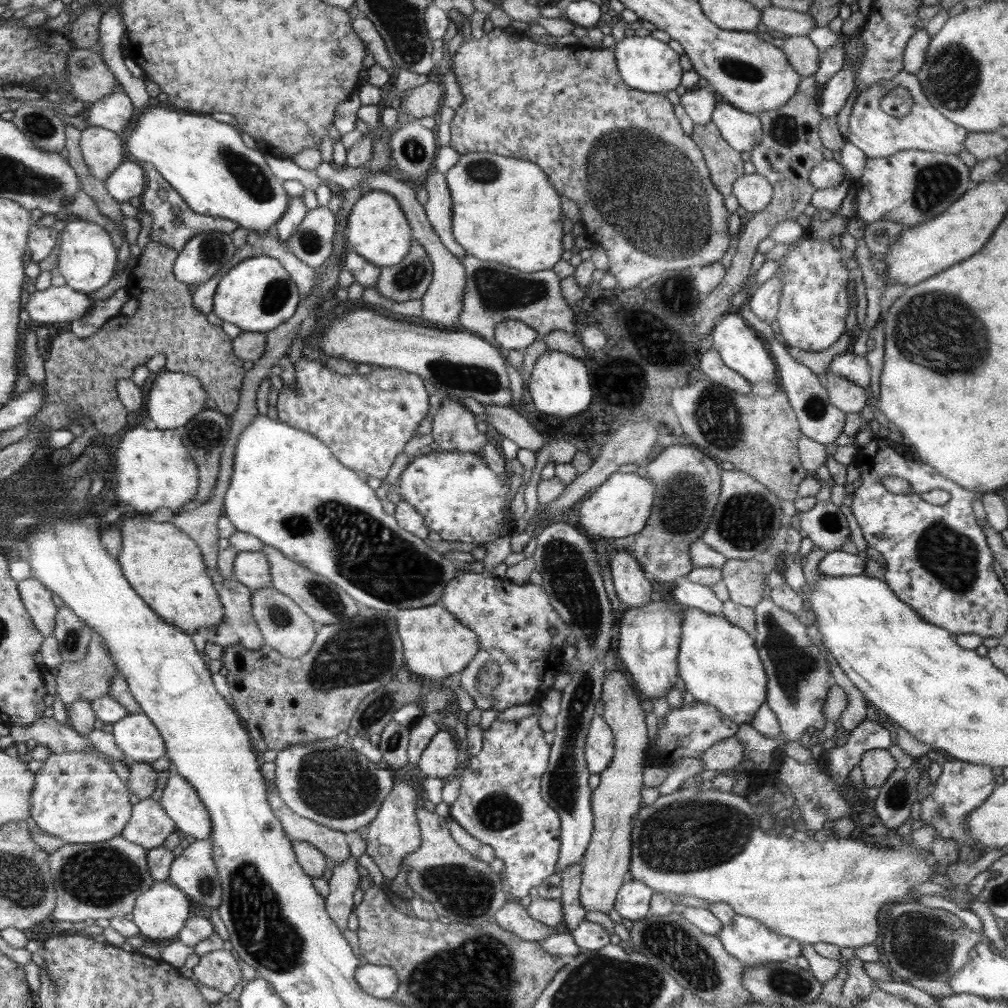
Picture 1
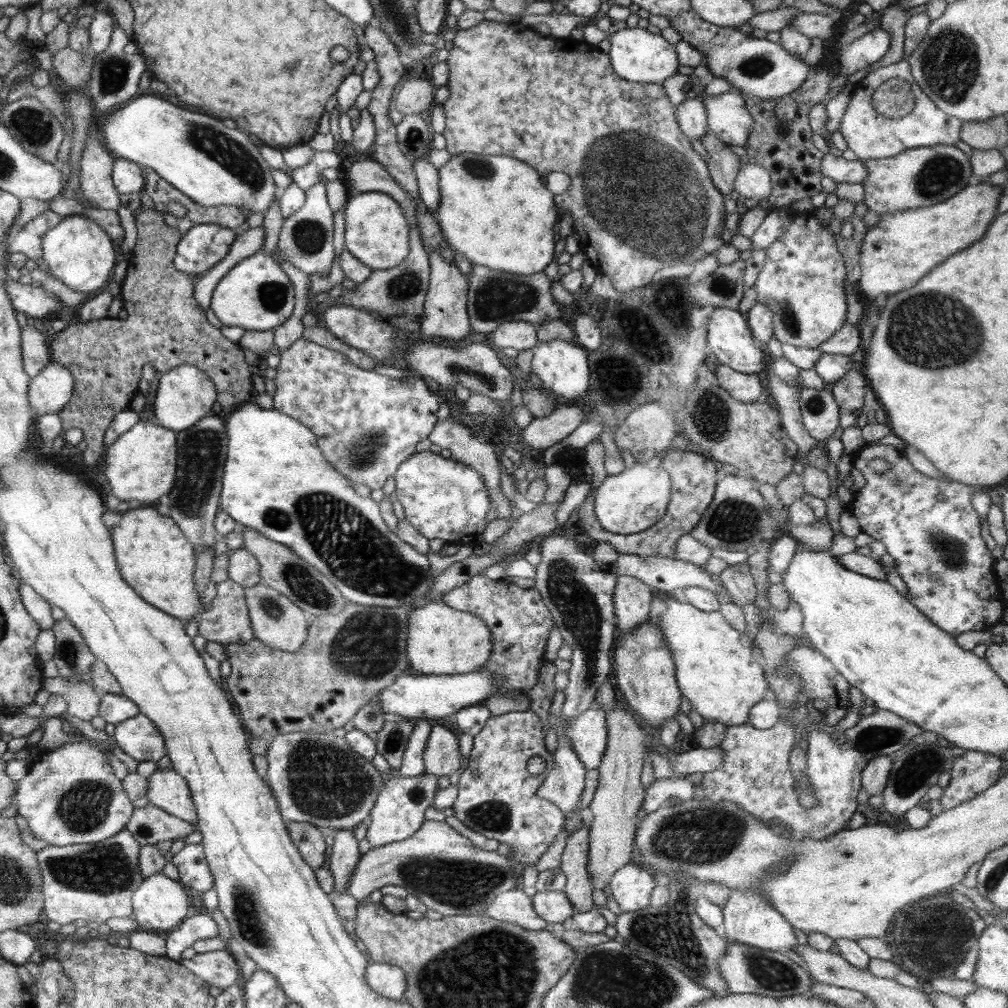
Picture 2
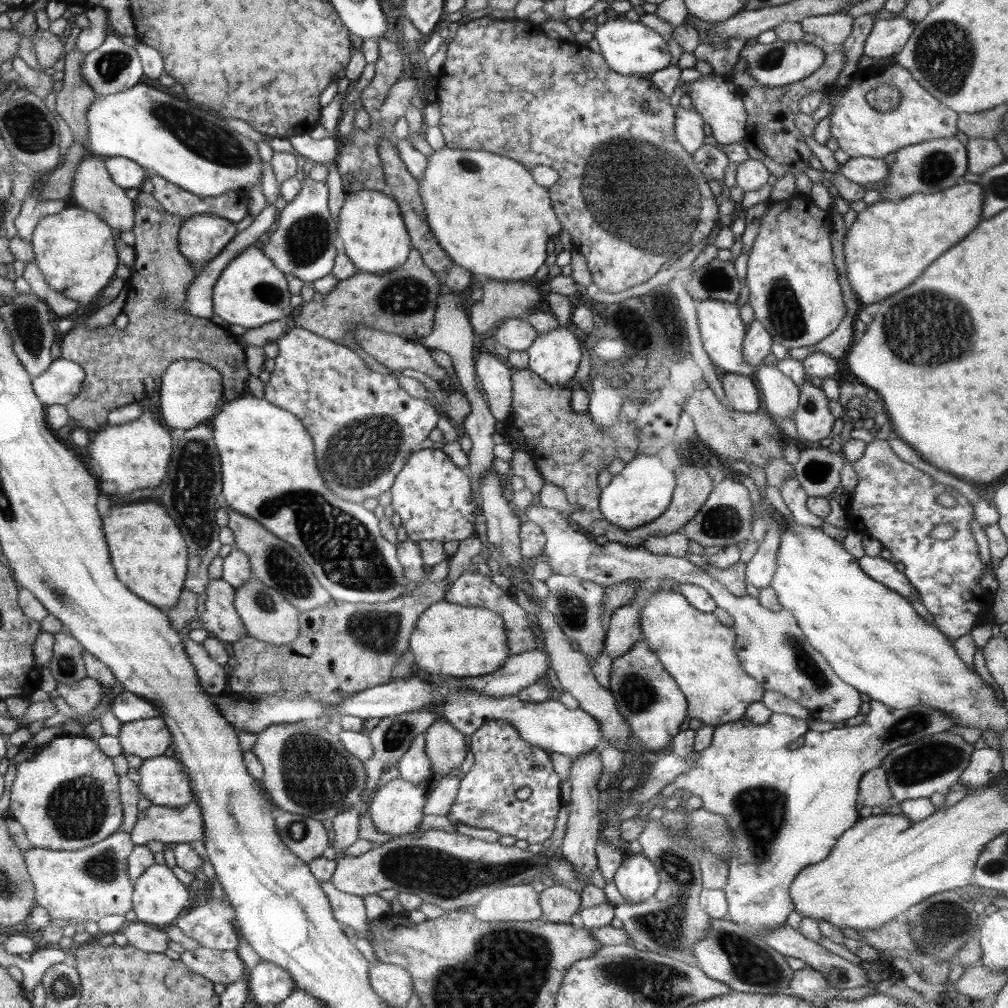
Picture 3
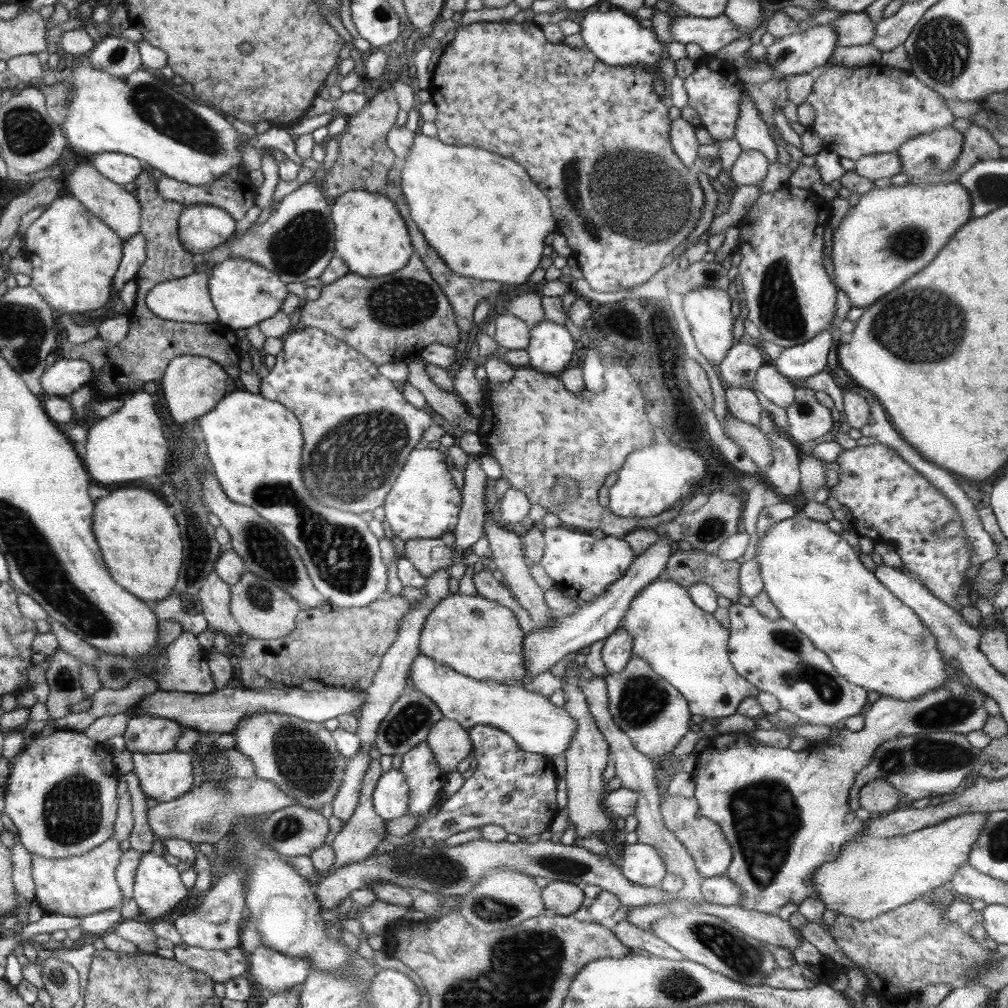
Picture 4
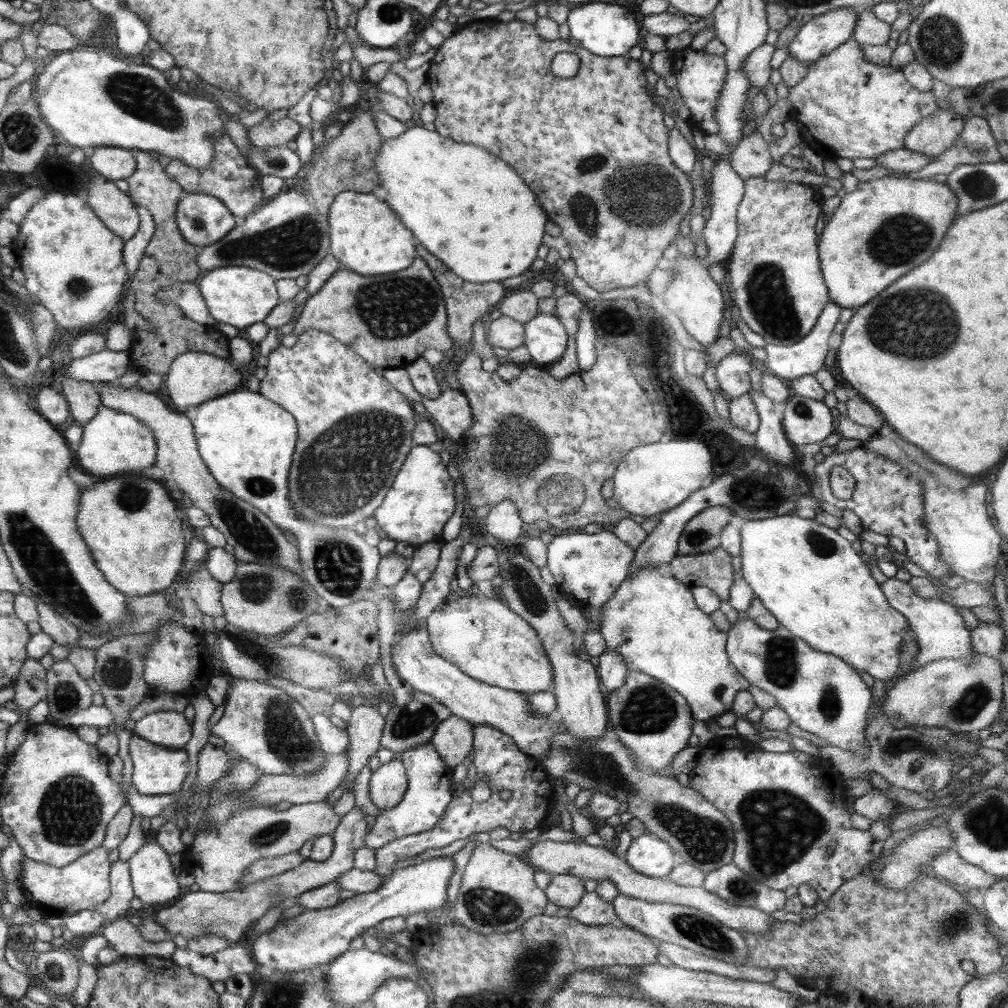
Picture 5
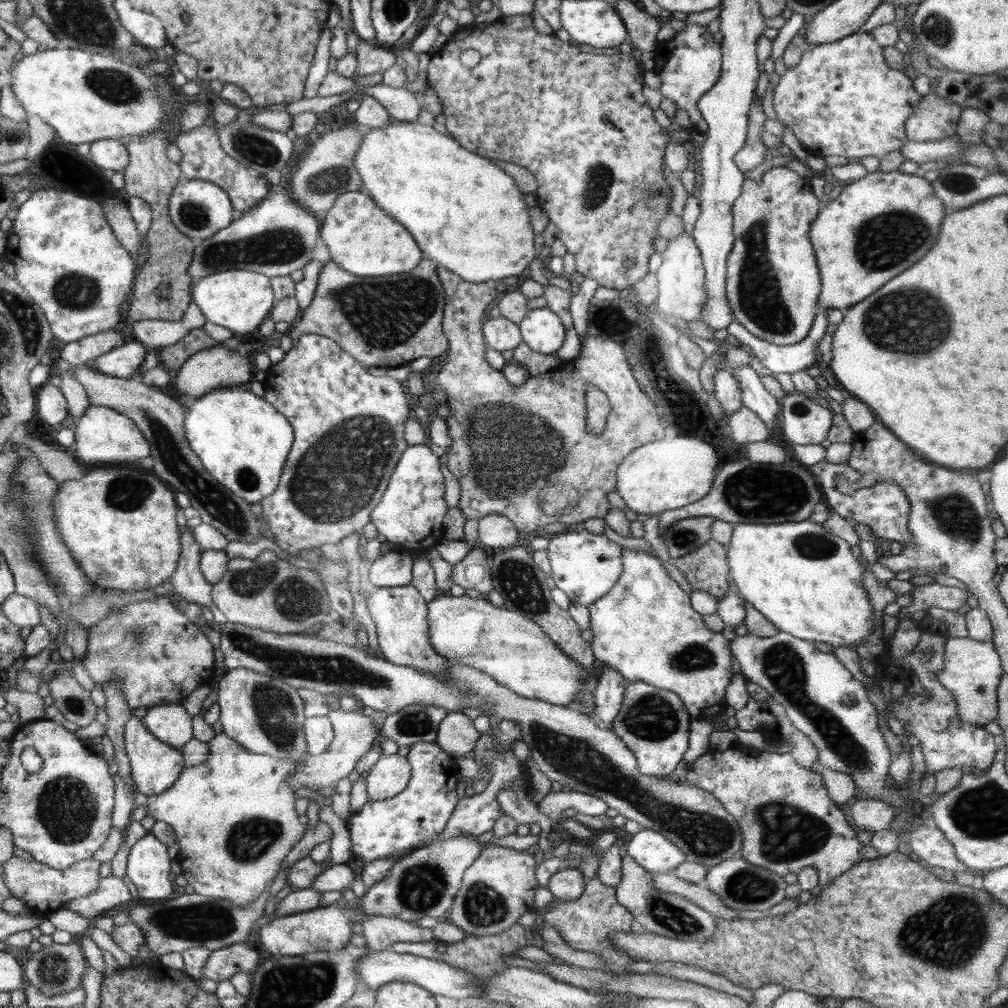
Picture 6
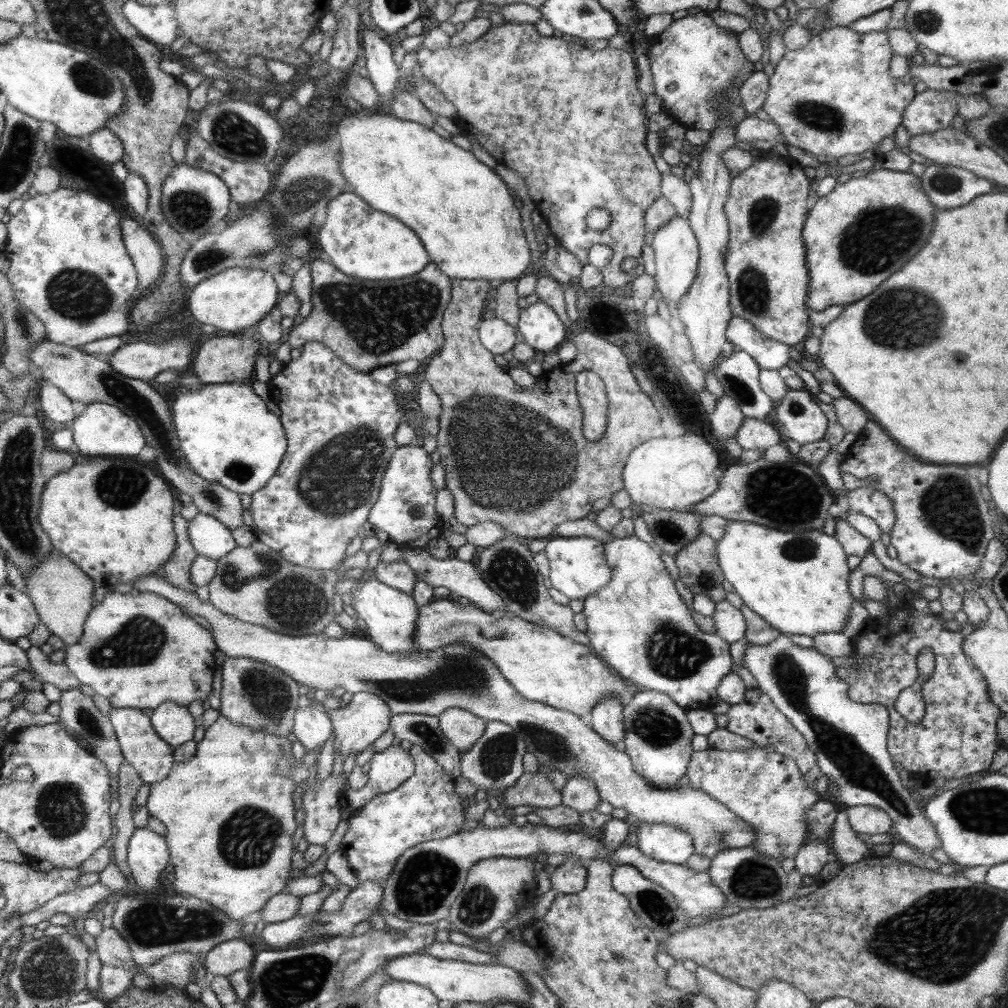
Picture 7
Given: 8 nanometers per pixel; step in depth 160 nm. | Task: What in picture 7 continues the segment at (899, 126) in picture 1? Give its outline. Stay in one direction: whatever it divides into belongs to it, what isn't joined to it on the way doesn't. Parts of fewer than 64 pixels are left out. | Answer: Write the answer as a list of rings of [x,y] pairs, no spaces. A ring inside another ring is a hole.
[[[834,26],[826,28],[816,36],[810,39],[810,42],[805,47],[801,47],[800,50],[787,50],[782,59],[776,65],[774,74],[769,79],[769,89],[767,90],[767,97],[764,101],[762,110],[770,116],[774,123],[776,123],[782,132],[782,136],[785,139],[786,144],[801,148],[808,154],[825,155],[826,157],[832,157],[834,160],[840,158],[840,156],[846,156],[846,154],[862,154],[866,150],[872,150],[878,148],[880,140],[886,138],[886,136],[894,136],[898,125],[901,124],[904,114],[904,109],[912,102],[914,96],[916,96],[915,84],[912,83],[912,76],[908,74],[906,76],[896,78],[890,74],[890,59],[892,58],[893,50],[891,49],[887,31],[881,30],[880,32],[868,32],[864,34],[857,33],[850,27]]]

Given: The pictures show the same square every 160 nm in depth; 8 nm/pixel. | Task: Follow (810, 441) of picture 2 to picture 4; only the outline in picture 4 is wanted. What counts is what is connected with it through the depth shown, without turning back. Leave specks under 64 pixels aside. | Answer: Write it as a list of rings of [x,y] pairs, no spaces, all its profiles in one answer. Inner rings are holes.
[[[767,363],[758,370],[754,387],[780,408],[788,409],[794,403],[795,386],[772,363]]]

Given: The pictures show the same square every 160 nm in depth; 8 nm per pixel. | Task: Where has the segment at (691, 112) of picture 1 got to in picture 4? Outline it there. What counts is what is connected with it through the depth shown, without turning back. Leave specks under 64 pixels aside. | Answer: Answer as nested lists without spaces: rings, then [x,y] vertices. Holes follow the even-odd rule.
[[[683,117],[671,122],[669,140],[678,158],[691,170],[695,170],[695,160],[699,149],[695,127]]]

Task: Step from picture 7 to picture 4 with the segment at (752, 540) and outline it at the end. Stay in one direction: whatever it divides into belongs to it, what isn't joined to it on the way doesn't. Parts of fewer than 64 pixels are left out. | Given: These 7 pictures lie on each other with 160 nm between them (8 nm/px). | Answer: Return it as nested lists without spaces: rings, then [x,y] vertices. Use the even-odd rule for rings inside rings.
[[[799,510],[796,516],[786,518],[782,522],[773,524],[768,532],[759,535],[759,543],[756,548],[756,560],[760,569],[760,576],[764,583],[764,592],[770,597],[773,605],[779,610],[780,617],[788,622],[792,622],[794,626],[805,634],[818,650],[826,653],[831,663],[834,665],[836,672],[841,674],[848,682],[856,684],[868,690],[874,690],[881,696],[889,696],[890,698],[899,698],[900,700],[912,700],[942,686],[947,681],[947,670],[945,667],[945,659],[942,653],[937,649],[937,642],[934,635],[926,628],[920,618],[912,612],[913,610],[906,606],[900,599],[896,598],[877,578],[860,561],[860,557],[854,552],[854,548],[840,536],[840,533],[830,530],[825,522],[808,518],[803,510]]]

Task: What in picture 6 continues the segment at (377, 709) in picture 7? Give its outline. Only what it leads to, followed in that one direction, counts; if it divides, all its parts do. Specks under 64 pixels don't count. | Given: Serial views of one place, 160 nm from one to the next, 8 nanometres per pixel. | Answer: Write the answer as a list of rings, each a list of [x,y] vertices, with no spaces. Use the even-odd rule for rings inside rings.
[[[363,706],[355,712],[346,712],[345,710],[330,709],[327,717],[331,720],[334,737],[326,753],[316,756],[307,754],[298,764],[297,769],[289,778],[289,785],[294,791],[307,786],[310,790],[316,791],[327,786],[335,786],[336,783],[347,778],[347,776],[356,768],[358,760],[370,750],[374,739],[382,735],[382,728],[378,729],[370,717],[362,713]]]

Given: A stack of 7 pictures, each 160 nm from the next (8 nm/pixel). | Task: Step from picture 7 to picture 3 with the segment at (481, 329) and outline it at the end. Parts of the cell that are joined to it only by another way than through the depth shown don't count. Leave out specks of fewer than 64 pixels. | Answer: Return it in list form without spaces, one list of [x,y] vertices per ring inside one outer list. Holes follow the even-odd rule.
[[[526,318],[505,319],[496,329],[496,341],[510,351],[528,351],[532,342],[537,338],[537,330]]]

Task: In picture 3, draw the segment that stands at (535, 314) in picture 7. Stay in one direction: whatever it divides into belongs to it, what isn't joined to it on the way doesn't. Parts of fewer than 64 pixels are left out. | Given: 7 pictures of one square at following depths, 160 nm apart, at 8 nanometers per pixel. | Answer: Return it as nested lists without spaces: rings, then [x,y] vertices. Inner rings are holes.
[[[560,326],[537,334],[526,351],[529,355],[527,369],[550,385],[573,388],[582,357],[576,333],[572,327]]]

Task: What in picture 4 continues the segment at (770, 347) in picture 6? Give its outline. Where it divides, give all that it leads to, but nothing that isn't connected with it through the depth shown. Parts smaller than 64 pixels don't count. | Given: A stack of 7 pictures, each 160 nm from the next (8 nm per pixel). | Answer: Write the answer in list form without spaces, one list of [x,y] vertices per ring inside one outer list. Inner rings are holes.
[[[833,318],[820,334],[803,344],[782,348],[778,359],[772,362],[772,365],[790,381],[805,379],[825,371],[828,354],[834,343],[832,322]]]

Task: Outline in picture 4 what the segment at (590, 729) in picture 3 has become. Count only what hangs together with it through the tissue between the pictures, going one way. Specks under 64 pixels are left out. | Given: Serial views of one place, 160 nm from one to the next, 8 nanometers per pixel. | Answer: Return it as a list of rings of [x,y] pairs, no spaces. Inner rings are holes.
[[[421,653],[412,662],[409,678],[410,684],[434,702],[444,718],[459,722],[466,729],[476,725],[495,726],[512,736],[520,750],[543,754],[550,762],[567,750],[568,742],[577,729],[576,721],[564,706],[555,705],[548,697],[533,692],[527,685],[476,680]]]

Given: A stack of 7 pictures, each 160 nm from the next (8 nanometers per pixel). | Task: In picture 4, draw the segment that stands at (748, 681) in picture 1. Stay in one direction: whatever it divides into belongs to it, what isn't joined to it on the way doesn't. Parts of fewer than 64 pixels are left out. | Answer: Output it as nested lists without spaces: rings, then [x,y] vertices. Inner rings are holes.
[[[656,579],[645,586],[630,603],[628,612],[623,616],[619,630],[626,632],[632,639],[633,654],[643,658],[656,674],[667,680],[689,704],[690,712],[706,716],[707,719],[726,718],[737,712],[742,699],[755,697],[759,690],[736,672],[728,654],[728,630],[716,621],[713,614],[704,612],[694,604],[687,587],[672,580]]]

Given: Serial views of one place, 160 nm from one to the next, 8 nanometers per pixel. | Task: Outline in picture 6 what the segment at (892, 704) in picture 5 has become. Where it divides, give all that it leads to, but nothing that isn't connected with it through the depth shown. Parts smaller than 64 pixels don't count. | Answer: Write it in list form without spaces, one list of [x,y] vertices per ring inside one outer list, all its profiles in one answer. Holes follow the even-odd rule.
[[[947,637],[944,666],[936,674],[942,686],[955,696],[959,717],[970,724],[985,725],[998,714],[997,690],[1003,677],[1000,655],[991,640],[978,642],[973,638]]]

